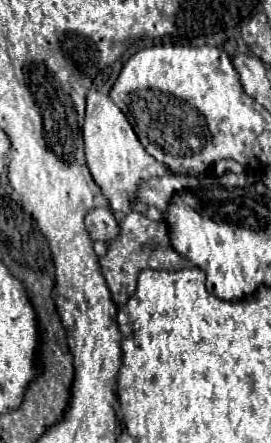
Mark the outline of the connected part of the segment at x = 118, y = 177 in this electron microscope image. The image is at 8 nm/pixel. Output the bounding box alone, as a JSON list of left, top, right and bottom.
[82,91,168,213]

